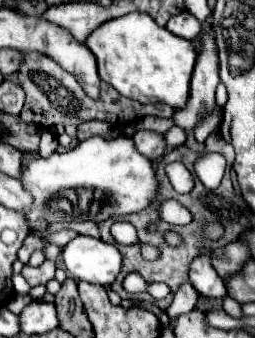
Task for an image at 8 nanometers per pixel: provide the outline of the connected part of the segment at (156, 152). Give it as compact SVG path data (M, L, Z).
M142 129L138 131L134 137L134 143L136 143L136 149L140 153L144 153L148 159L160 159L164 153L166 153L166 139L162 133L156 133L156 131L148 131L148 129Z

